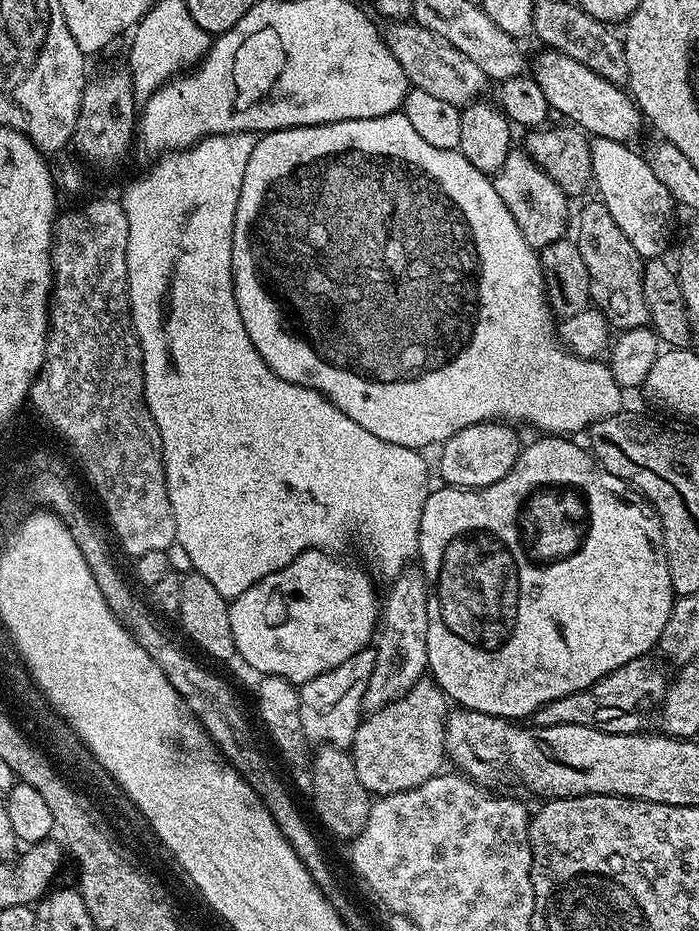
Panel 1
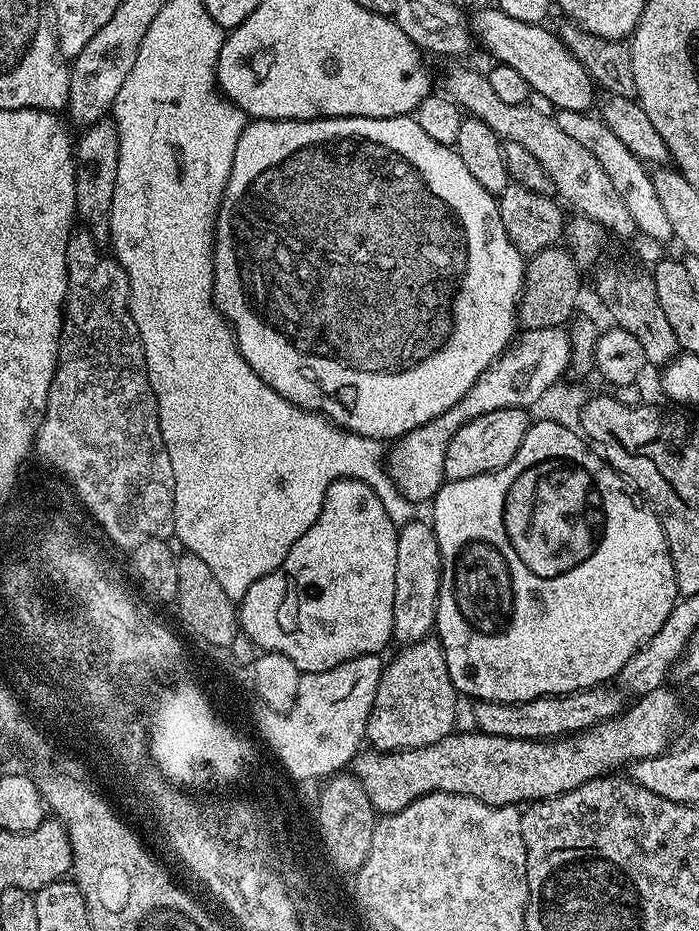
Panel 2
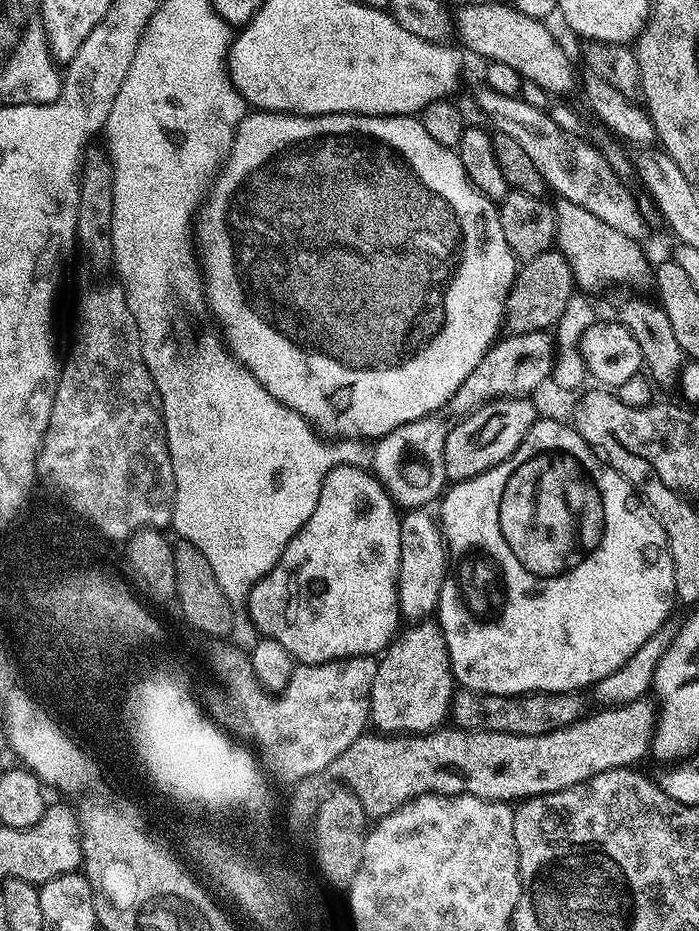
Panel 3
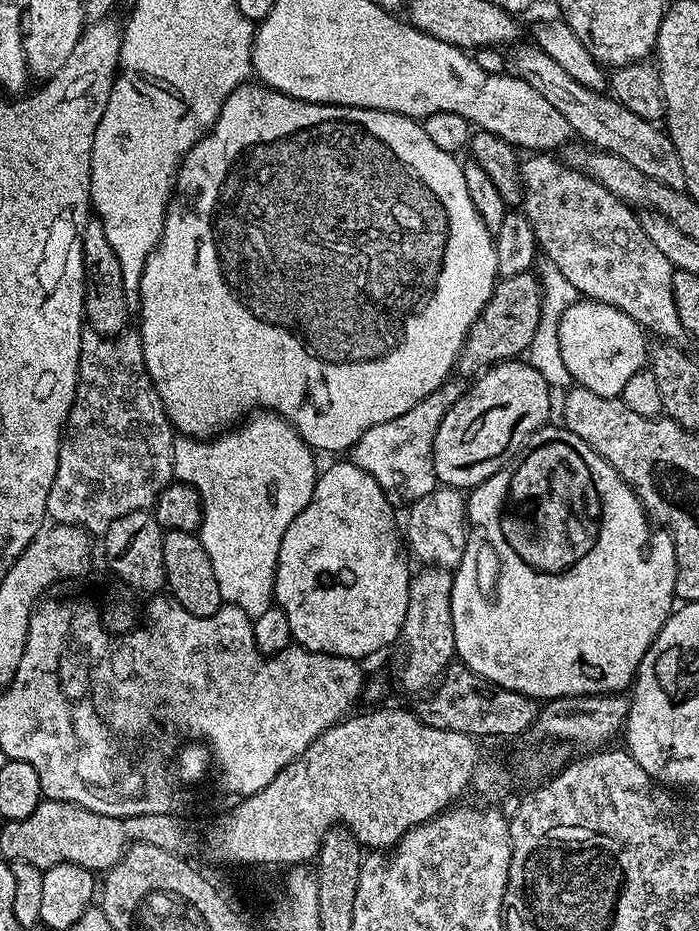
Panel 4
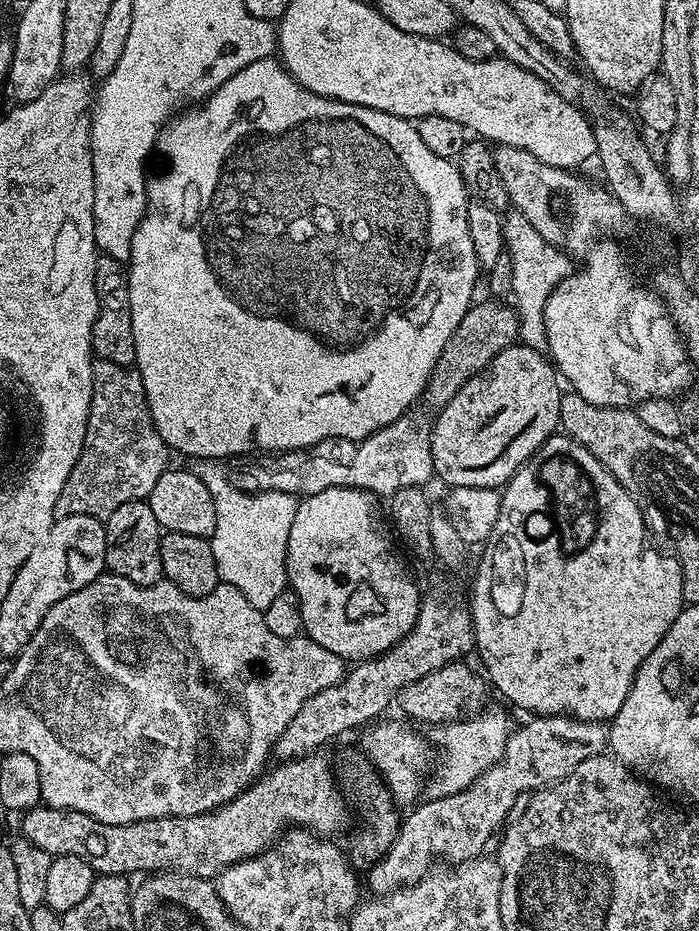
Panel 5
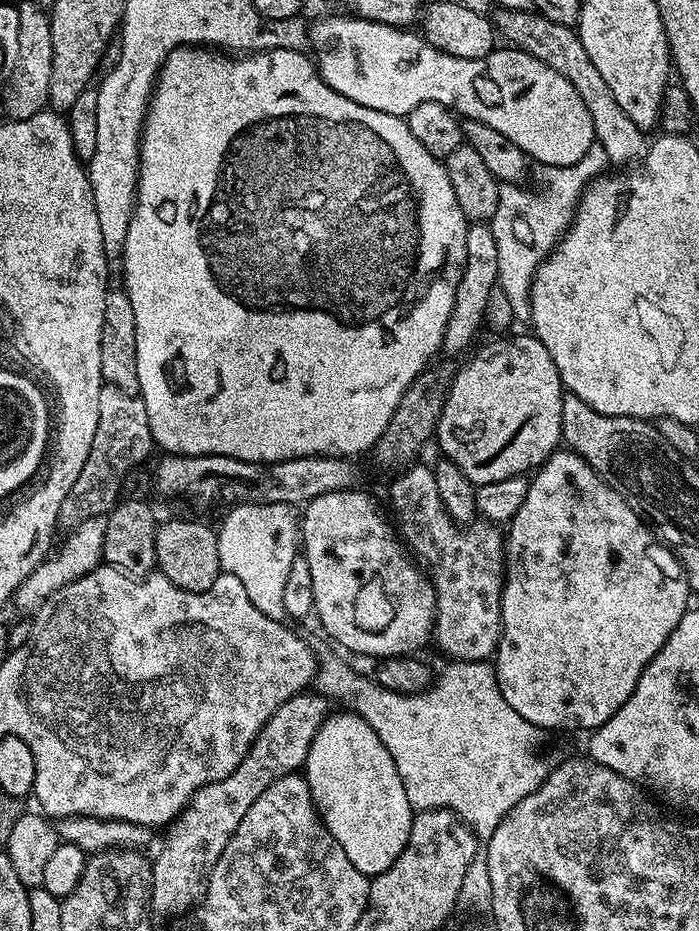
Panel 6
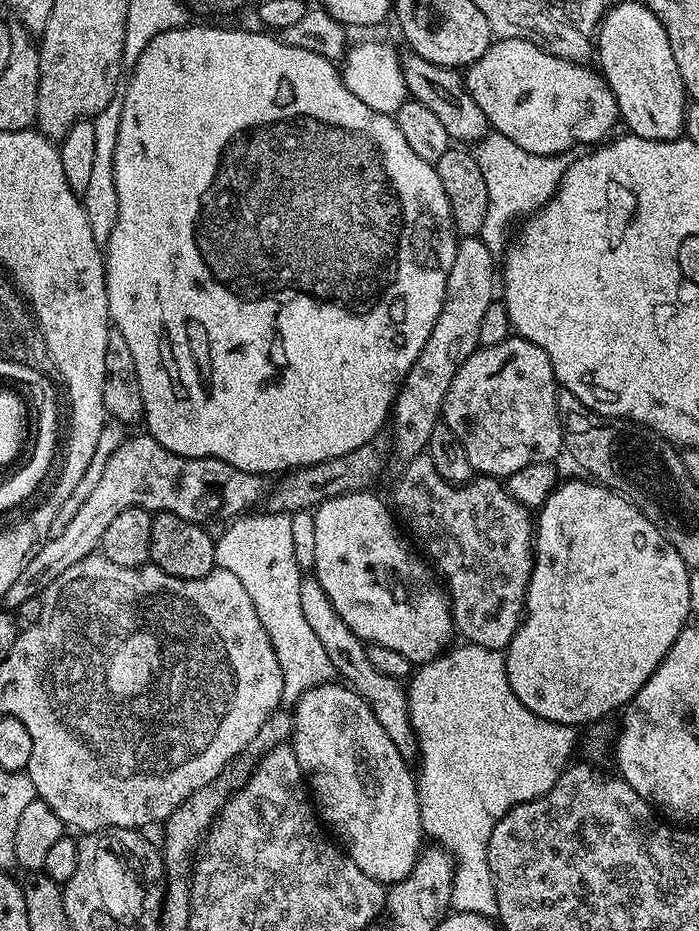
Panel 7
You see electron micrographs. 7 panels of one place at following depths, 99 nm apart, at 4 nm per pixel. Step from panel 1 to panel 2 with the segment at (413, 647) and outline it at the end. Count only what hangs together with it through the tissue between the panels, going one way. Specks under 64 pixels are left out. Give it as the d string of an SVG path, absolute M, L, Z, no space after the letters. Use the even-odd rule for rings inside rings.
M413 518L403 525L396 533L398 546L398 566L394 582L394 626L392 638L397 645L407 646L425 639L433 631L436 623L436 603L440 593L440 551L436 535L432 533L431 523L424 524L419 518Z

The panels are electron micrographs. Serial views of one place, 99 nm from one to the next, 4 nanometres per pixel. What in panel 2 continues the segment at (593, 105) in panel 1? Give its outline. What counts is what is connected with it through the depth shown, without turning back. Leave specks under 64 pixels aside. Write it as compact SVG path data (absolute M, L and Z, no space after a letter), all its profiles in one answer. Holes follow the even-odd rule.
M495 6L477 7L474 15L471 17L470 27L475 39L484 43L484 48L493 56L493 61L514 66L514 70L518 70L518 74L526 78L537 97L545 96L556 110L588 112L592 108L594 81L582 62L578 62L578 58L570 54L568 47L560 41L553 29L551 32L544 24L518 22L518 18L510 18L510 14Z

